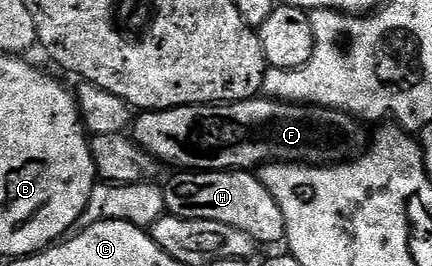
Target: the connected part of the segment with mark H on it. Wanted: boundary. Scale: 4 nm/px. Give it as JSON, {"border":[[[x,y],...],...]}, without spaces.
{"border":[[[182,170],[164,184],[166,193],[166,212],[180,218],[224,222],[224,226],[236,226],[244,230],[259,245],[279,244],[286,239],[284,214],[276,206],[276,198],[268,194],[257,175],[246,170],[229,172],[200,172]]]}

